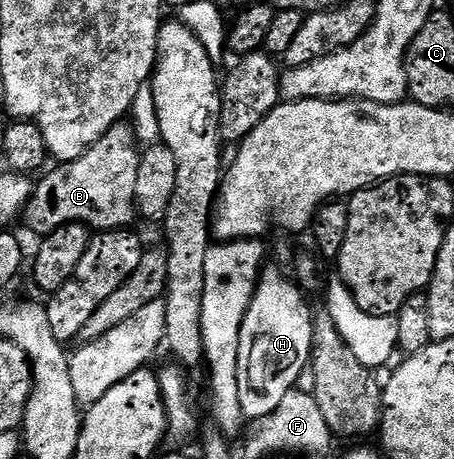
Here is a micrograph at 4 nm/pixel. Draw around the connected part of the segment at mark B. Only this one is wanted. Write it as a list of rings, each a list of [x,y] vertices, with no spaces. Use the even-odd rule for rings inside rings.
[[[114,123],[81,158],[56,166],[56,171],[48,170],[44,179],[34,184],[25,208],[28,225],[39,237],[50,235],[66,223],[82,223],[99,233],[130,228],[137,219],[135,186],[140,154],[132,124]]]

